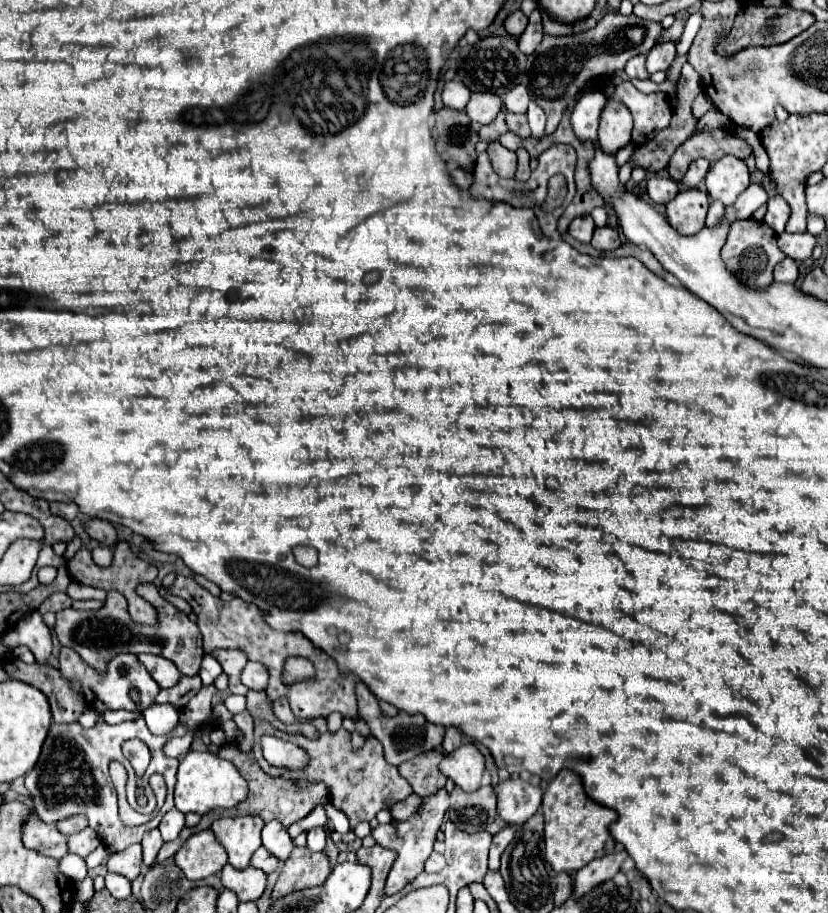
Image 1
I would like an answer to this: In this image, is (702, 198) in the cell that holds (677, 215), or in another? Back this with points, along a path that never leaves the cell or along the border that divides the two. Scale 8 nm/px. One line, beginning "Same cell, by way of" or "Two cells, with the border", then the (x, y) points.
Same cell, by way of (679, 217), (680, 205)

